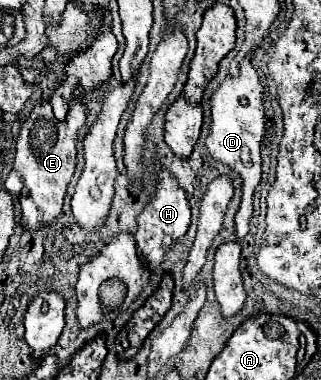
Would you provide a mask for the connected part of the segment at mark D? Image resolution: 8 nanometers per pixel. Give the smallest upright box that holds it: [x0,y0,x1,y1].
[207,57,265,239]

